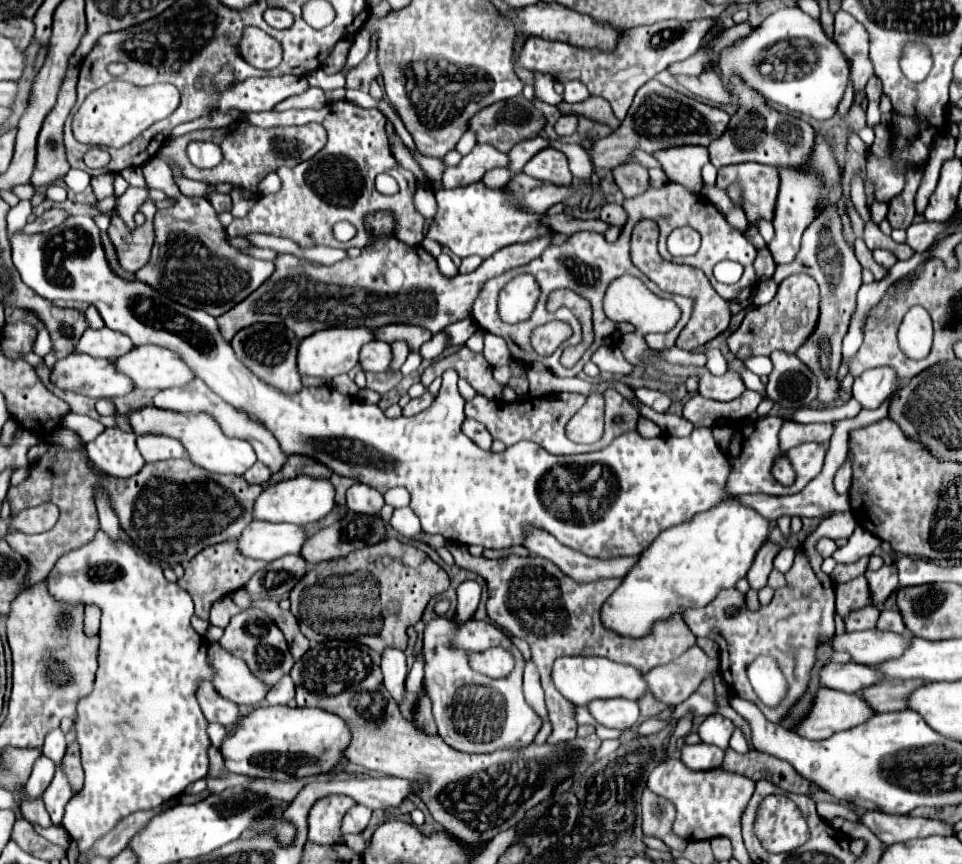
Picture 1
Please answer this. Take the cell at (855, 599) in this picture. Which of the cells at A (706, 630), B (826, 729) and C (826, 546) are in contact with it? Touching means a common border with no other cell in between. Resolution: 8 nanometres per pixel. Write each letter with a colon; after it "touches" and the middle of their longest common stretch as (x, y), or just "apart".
A: touches (835, 597)
B: apart
C: apart

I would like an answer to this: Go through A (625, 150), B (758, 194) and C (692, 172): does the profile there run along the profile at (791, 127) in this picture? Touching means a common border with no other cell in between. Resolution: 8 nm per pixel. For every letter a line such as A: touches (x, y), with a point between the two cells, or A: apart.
A: touches (721, 133)
B: touches (749, 161)
C: touches (708, 153)

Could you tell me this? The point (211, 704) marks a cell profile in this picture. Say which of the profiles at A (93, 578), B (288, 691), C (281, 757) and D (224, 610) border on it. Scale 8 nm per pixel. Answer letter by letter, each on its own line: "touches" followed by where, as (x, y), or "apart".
A: touches (197, 701)
B: apart
C: touches (237, 721)
D: apart

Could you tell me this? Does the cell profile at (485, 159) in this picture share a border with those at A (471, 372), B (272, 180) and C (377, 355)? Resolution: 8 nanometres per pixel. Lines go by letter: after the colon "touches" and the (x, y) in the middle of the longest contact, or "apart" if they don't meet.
A: apart
B: apart
C: apart

